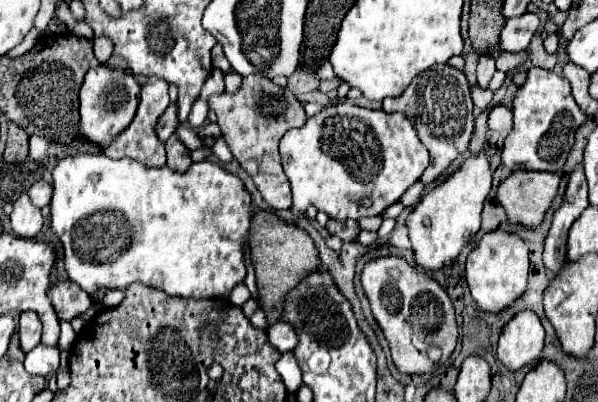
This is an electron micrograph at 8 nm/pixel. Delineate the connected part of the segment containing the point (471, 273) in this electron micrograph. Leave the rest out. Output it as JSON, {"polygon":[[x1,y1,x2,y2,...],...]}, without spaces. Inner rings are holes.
{"polygon":[[494,231,482,237,466,261,466,283,476,305,492,315,500,315,522,297,528,285,528,247,518,235]]}

